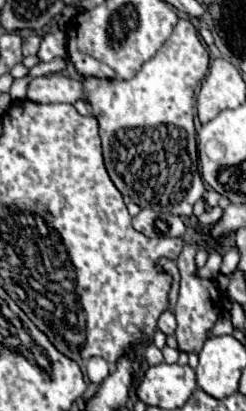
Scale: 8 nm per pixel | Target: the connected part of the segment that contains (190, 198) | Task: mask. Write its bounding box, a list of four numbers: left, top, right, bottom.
[27,19,209,217]

